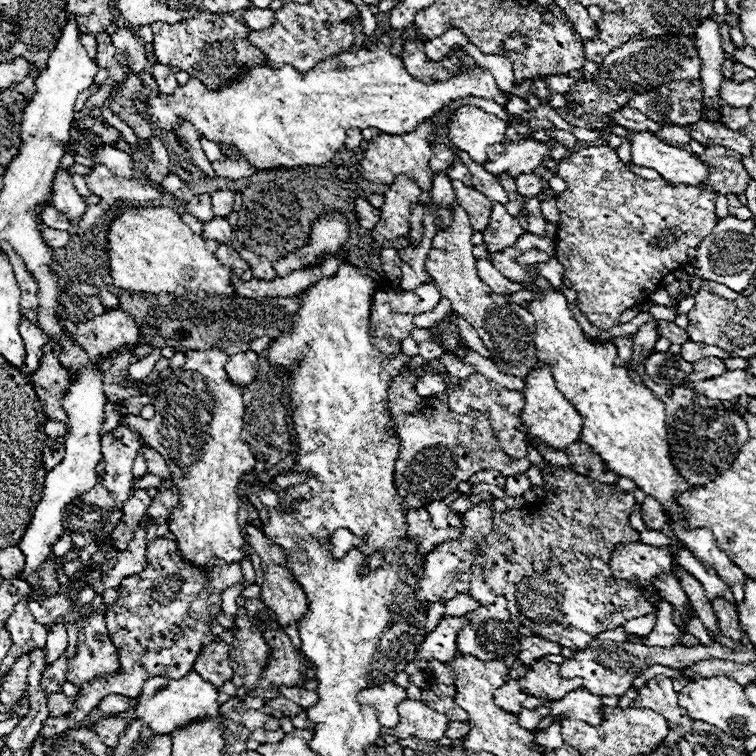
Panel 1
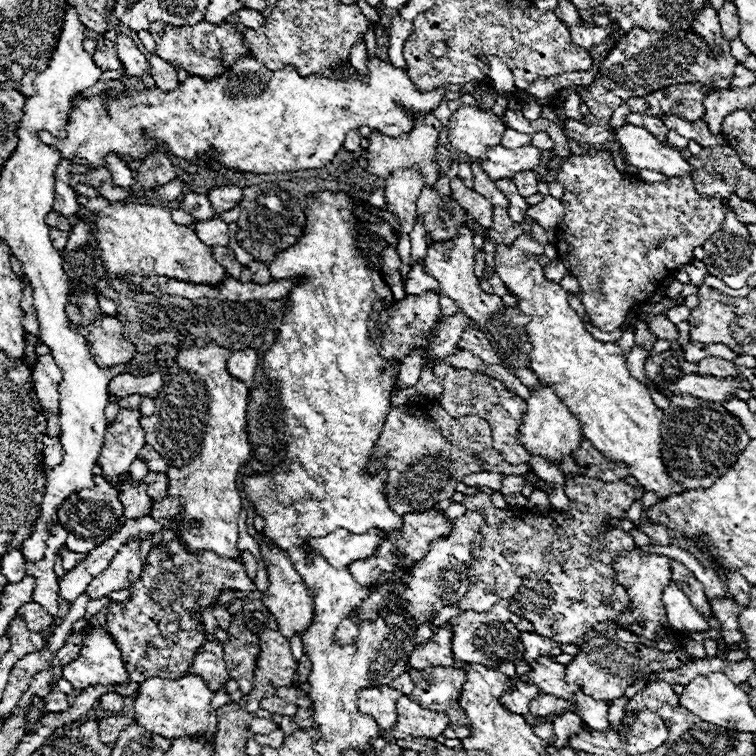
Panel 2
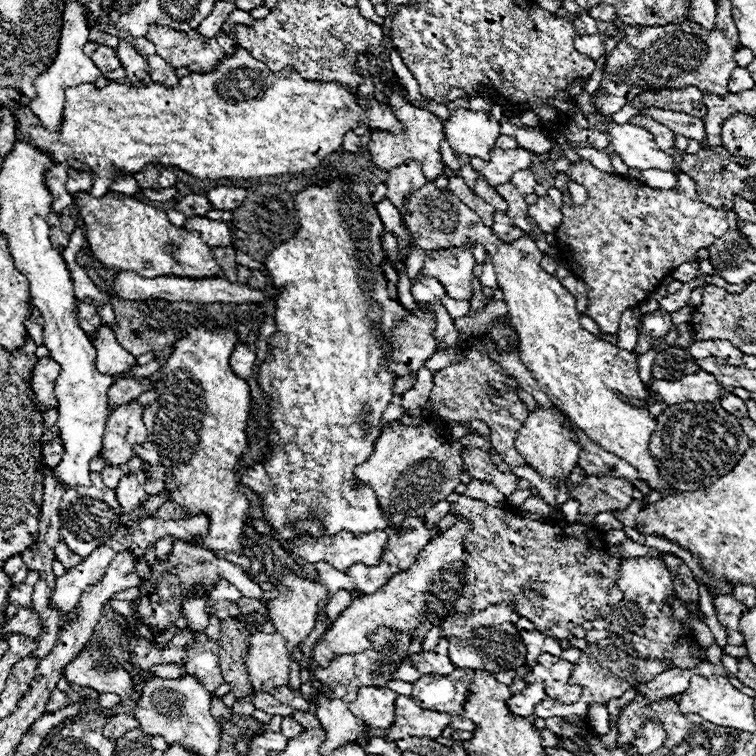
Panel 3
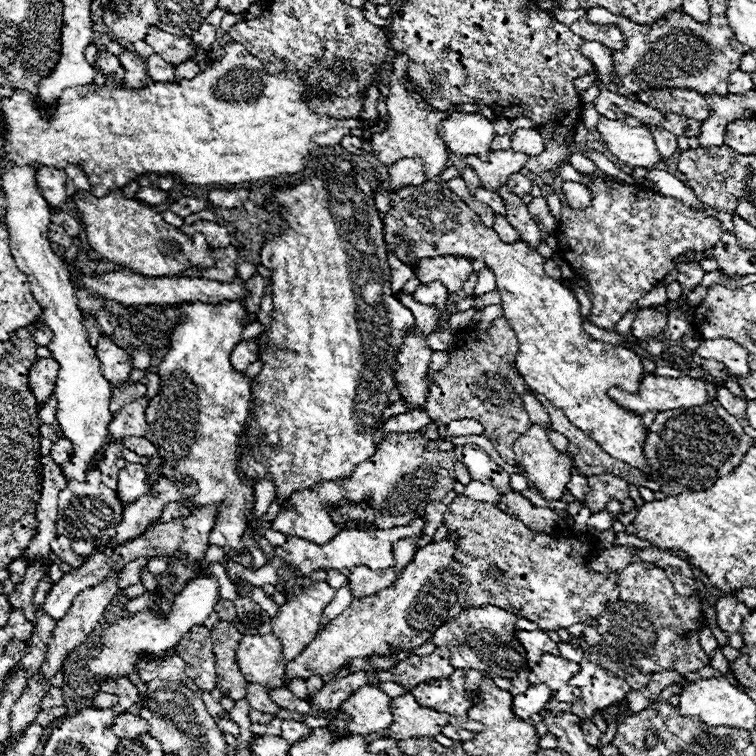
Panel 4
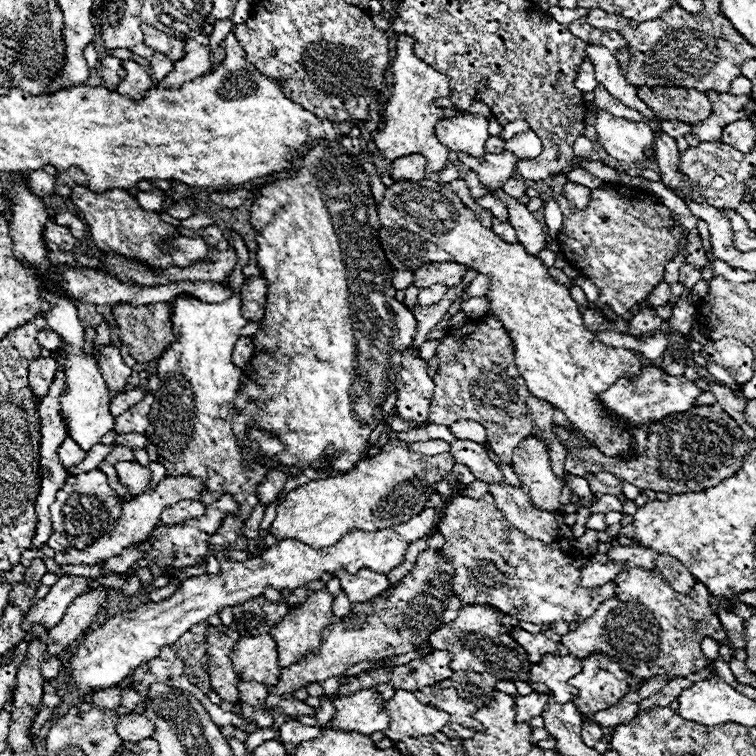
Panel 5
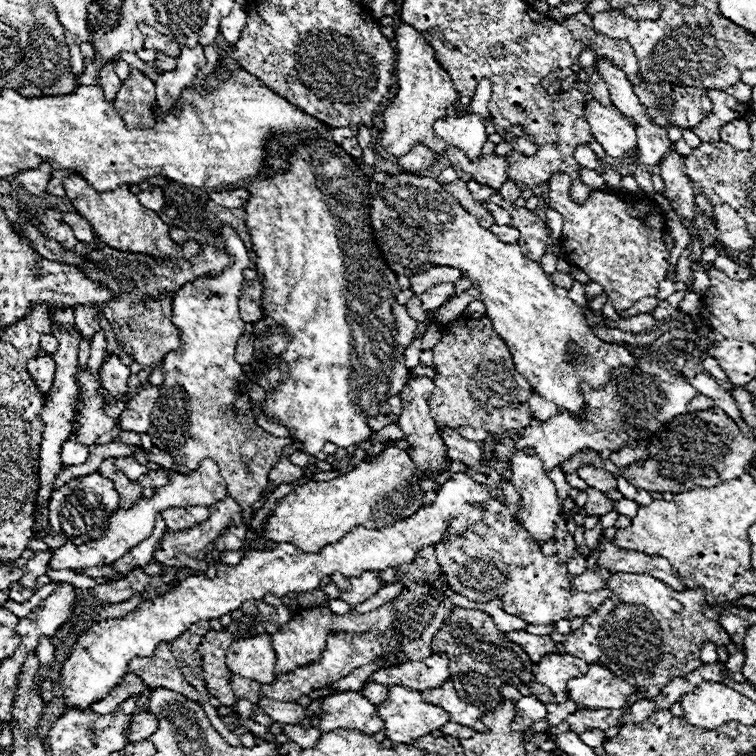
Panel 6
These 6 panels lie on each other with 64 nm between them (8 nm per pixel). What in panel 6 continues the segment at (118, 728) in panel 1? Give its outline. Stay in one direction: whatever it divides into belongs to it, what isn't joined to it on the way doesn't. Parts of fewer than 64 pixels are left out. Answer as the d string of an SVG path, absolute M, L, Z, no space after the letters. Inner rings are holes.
M142 712L142 714L134 714L128 722L128 742L142 742L146 740L152 732L156 730L156 718L152 718L152 714Z

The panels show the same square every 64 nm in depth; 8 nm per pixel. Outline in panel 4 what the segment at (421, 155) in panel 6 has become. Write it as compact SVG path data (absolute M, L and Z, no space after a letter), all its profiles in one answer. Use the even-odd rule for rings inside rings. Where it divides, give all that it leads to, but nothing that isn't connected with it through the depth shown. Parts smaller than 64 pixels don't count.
M404 158L388 168L390 174L390 188L388 192L396 192L404 186L420 186L426 182L426 176L422 172L422 160L420 158Z

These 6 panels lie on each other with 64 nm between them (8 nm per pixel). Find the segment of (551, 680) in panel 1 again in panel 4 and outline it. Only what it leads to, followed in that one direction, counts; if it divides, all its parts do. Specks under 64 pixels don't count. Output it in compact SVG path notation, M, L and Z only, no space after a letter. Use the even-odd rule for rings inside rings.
M542 654L540 662L530 668L528 680L532 684L546 684L558 702L576 702L574 686L568 684L576 670L578 670L576 662L570 662L562 656Z

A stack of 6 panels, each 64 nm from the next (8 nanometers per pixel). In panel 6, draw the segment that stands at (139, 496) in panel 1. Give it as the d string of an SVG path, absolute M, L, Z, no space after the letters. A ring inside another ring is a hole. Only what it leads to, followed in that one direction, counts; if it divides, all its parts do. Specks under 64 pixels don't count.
M128 456L116 458L116 468L118 468L128 480L132 480L132 482L138 482L140 476L148 474L148 468L146 468L146 466L138 464L134 458L128 458Z

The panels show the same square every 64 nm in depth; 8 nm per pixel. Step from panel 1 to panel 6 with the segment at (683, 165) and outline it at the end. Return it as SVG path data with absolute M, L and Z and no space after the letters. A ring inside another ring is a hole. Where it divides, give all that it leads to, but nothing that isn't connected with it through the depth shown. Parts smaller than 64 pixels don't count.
M586 100L586 120L592 128L594 138L604 152L616 160L622 160L626 152L638 148L636 122L618 114L612 106L604 108L596 100Z

